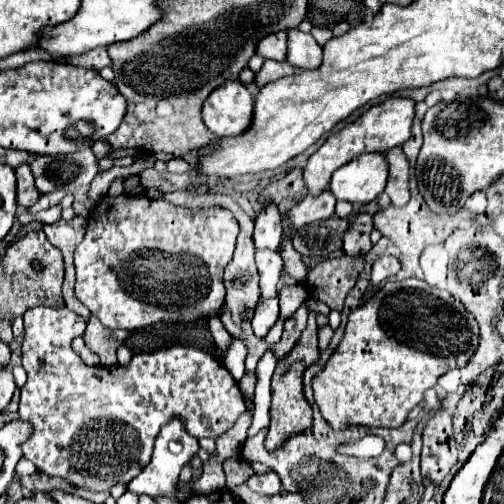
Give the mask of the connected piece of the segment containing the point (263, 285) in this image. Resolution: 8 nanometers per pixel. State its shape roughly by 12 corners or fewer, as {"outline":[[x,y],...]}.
{"outline":[[256,251],[260,297],[277,296],[284,261],[278,251]]}

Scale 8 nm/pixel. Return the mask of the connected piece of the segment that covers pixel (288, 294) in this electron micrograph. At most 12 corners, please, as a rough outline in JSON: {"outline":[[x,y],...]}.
{"outline":[[300,285],[280,289],[280,315],[292,317],[308,291]]}

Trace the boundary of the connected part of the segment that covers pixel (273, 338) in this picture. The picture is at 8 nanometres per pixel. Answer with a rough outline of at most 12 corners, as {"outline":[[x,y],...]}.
{"outline":[[278,319],[266,335],[266,343],[272,347],[280,341],[284,321]]}

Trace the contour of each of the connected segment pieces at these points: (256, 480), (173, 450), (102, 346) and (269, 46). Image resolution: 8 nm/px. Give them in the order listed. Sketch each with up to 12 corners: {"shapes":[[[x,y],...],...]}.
{"shapes":[[[274,471],[252,475],[248,487],[260,495],[276,495],[282,483]],[[180,419],[164,425],[132,493],[184,501],[180,471],[200,443]],[[88,317],[84,341],[104,367],[118,365],[126,331],[110,331]],[[278,31],[258,43],[264,59],[284,61],[288,33]]]}

